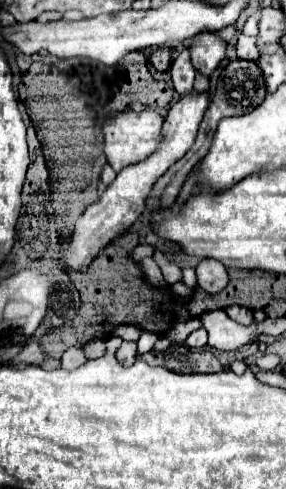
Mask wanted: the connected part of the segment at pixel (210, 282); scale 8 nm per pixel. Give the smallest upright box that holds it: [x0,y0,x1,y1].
[196,260,228,294]

